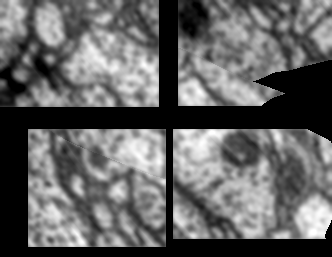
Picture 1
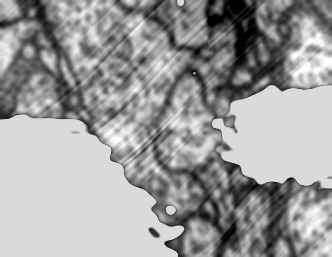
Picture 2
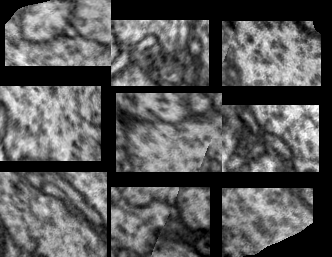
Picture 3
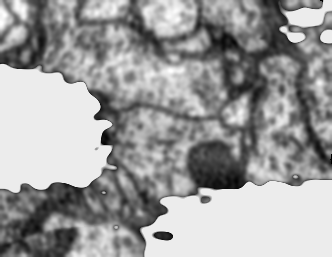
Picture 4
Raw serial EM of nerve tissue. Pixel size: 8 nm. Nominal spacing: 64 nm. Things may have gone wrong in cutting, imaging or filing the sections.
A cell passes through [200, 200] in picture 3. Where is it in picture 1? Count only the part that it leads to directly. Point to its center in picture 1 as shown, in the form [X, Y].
[48, 24]

